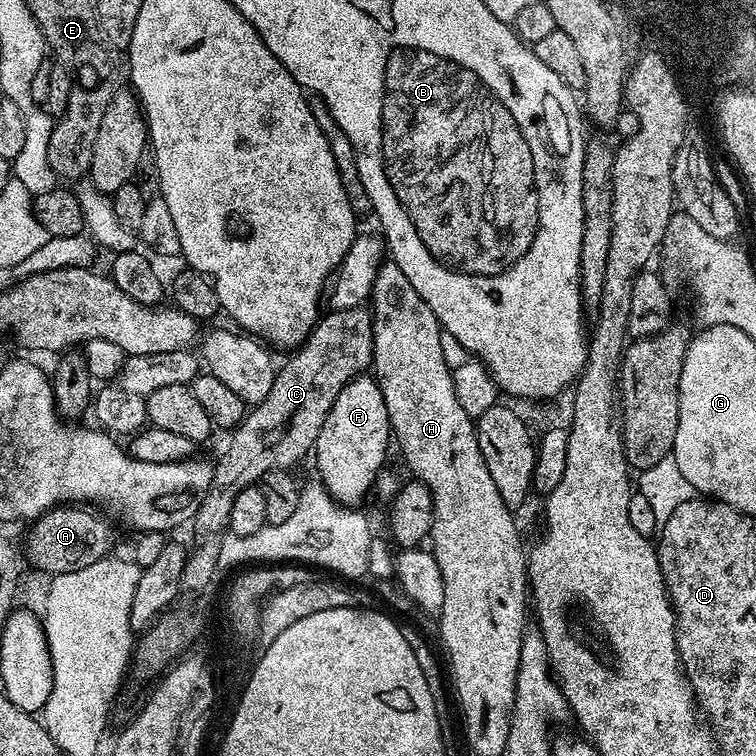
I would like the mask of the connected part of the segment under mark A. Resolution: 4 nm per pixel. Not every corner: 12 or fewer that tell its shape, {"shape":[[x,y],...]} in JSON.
{"shape":[[92,506],[37,516],[24,548],[54,578],[109,555],[113,521]]}

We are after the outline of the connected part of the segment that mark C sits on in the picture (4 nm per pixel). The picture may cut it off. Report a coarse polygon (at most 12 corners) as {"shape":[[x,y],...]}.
{"shape":[[372,314],[321,315],[231,447],[280,444],[290,470],[334,398],[372,368]]}

